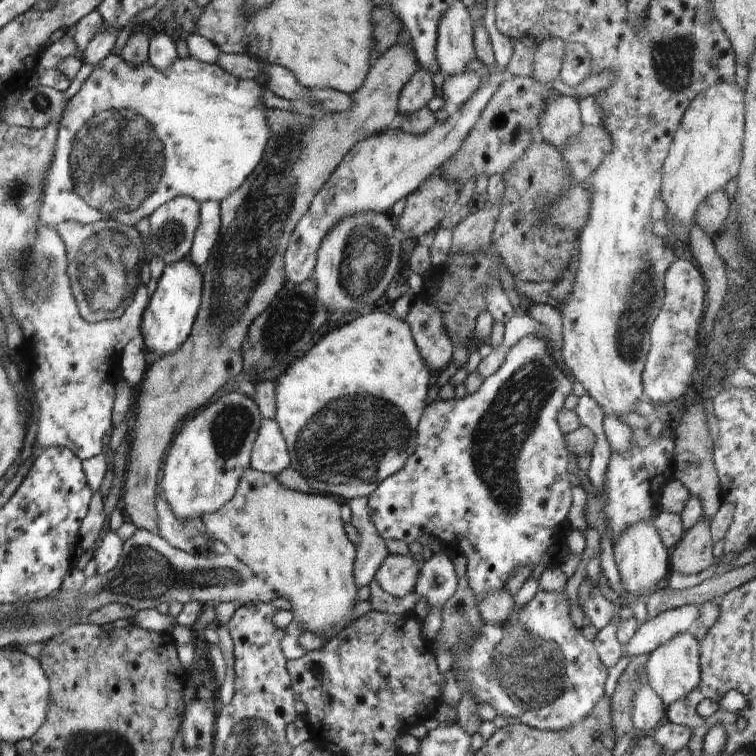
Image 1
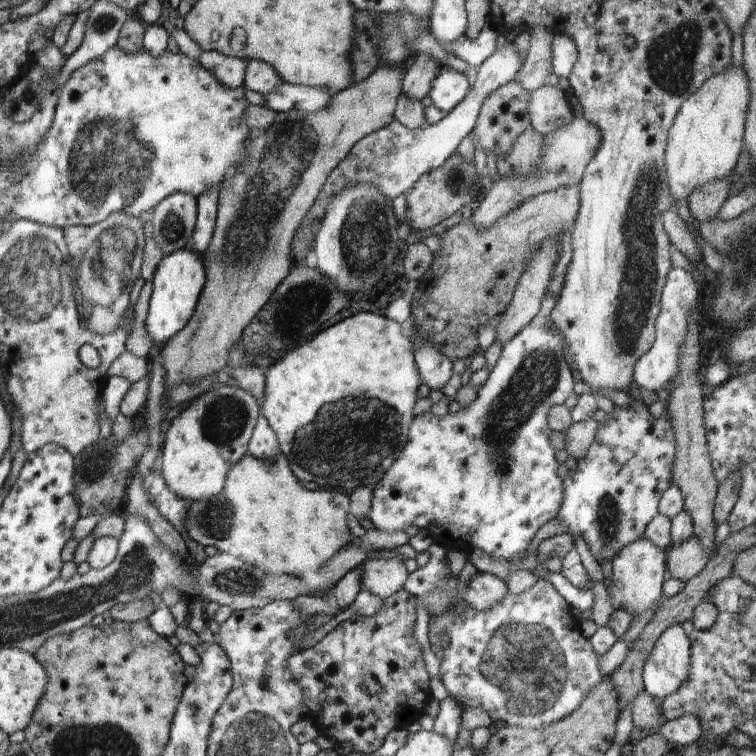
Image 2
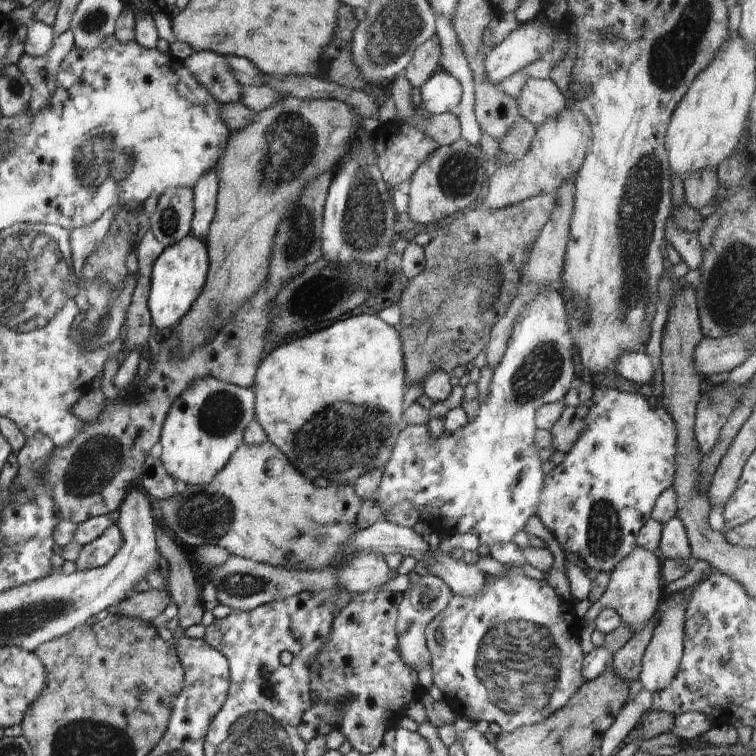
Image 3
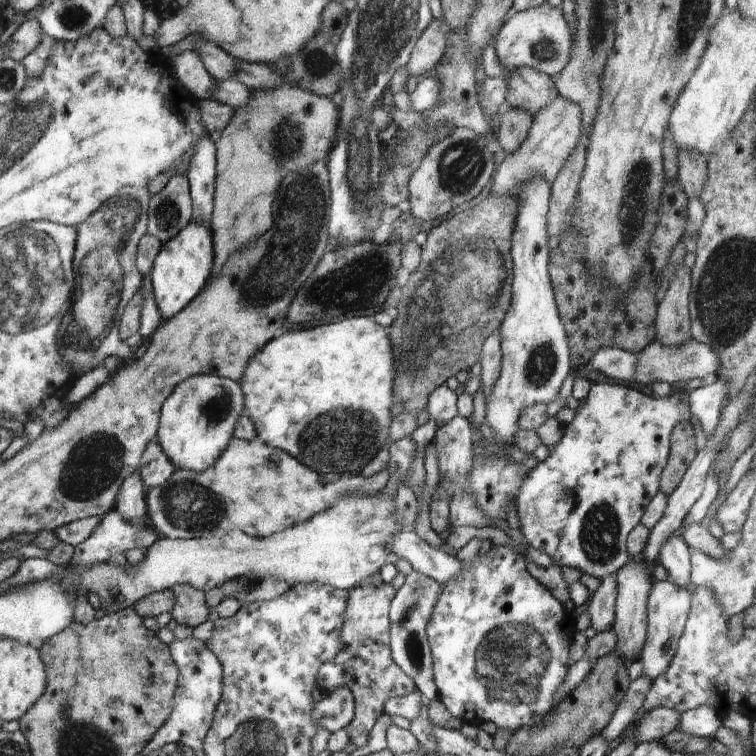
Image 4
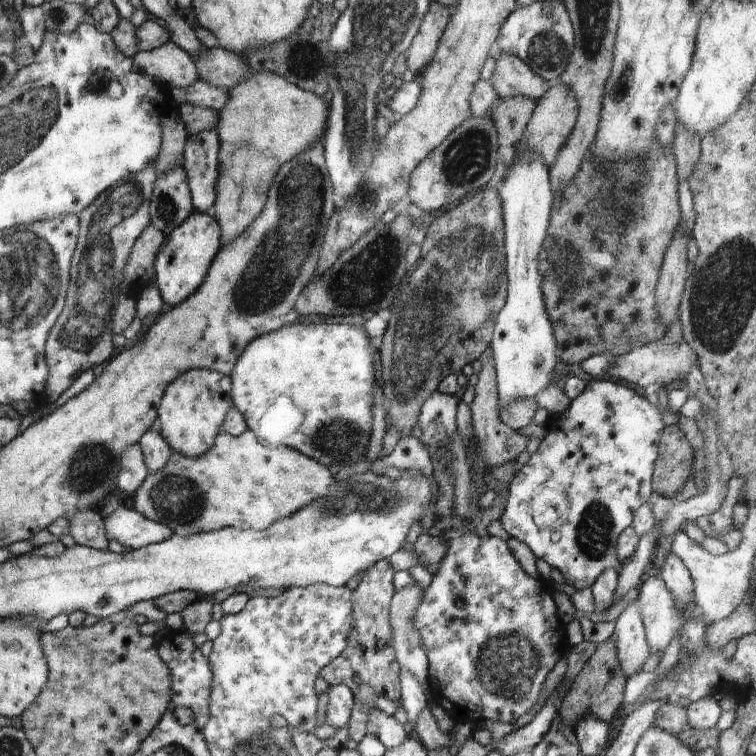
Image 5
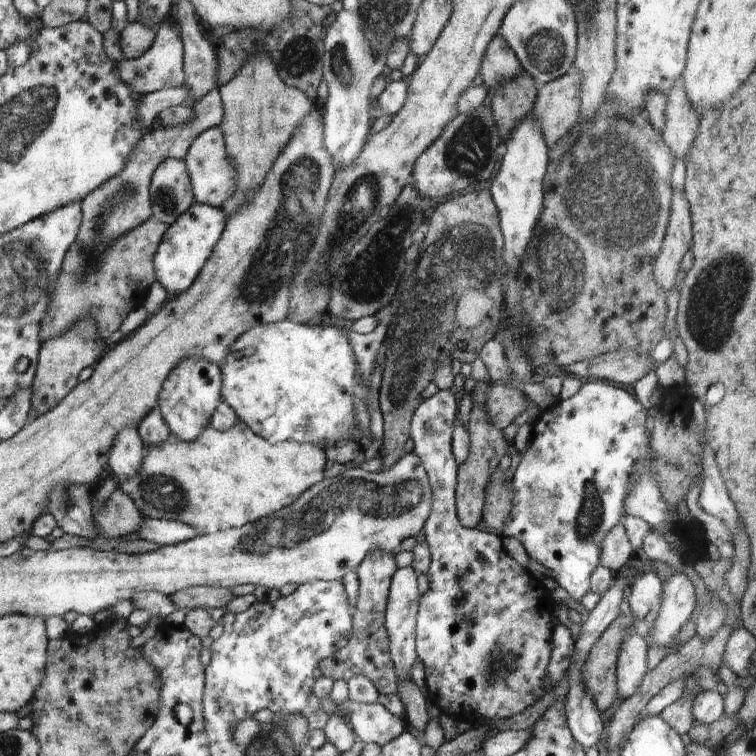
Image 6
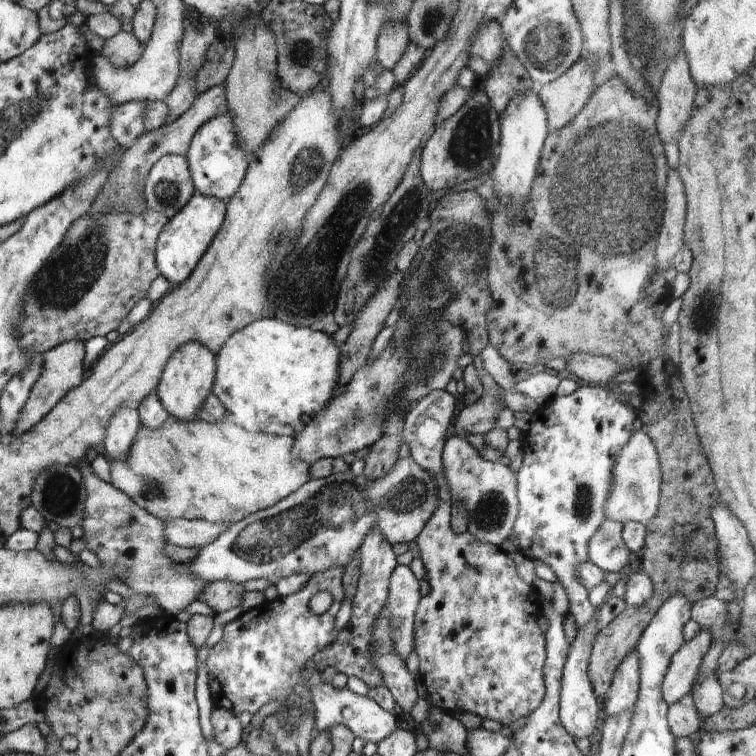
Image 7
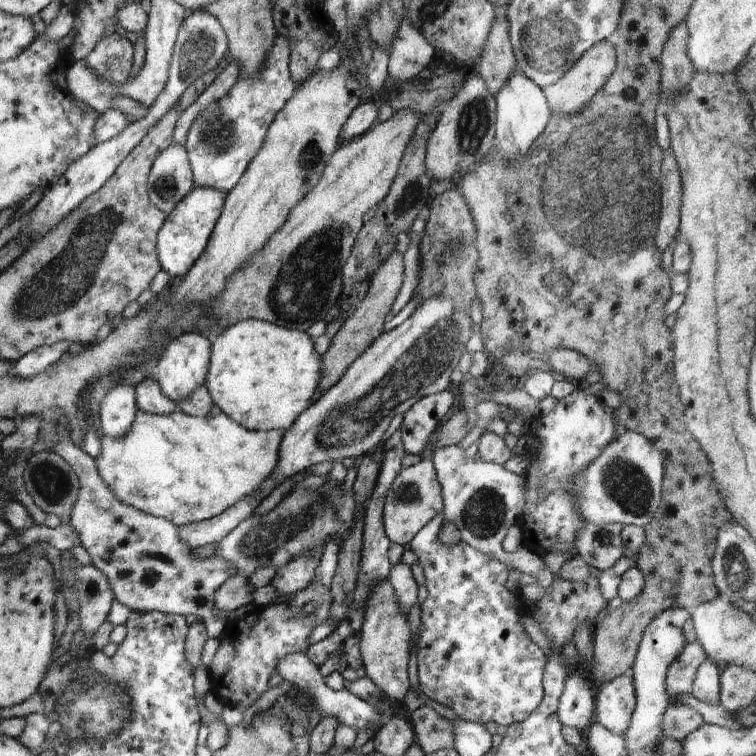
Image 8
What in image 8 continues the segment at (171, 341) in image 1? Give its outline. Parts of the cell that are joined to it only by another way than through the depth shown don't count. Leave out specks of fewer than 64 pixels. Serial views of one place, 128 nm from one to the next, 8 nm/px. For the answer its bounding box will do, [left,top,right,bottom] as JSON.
[157,187,225,276]

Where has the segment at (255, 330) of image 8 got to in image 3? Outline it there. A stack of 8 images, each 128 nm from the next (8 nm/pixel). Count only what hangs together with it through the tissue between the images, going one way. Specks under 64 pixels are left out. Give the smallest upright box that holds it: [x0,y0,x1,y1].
[252,313,409,485]

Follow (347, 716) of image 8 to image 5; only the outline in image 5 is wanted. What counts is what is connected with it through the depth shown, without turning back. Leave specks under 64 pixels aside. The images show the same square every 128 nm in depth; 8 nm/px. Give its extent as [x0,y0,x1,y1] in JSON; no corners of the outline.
[367,709,410,749]

